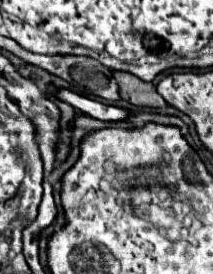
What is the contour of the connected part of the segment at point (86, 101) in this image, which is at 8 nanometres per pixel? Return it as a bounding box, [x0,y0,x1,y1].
[51,86,127,122]

